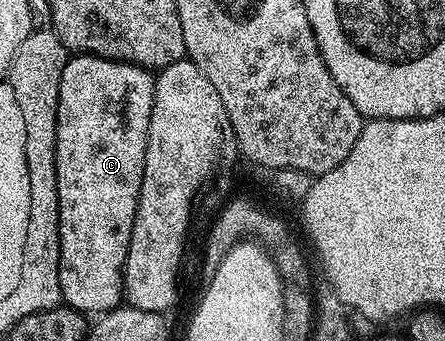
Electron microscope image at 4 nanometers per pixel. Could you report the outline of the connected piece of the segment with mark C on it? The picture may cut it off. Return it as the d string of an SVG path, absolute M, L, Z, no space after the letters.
M73 54L62 69L60 92L56 102L56 206L60 208L60 294L63 302L78 312L107 313L121 306L124 293L124 262L130 245L130 233L134 229L136 206L140 200L155 88L156 80L149 68L137 67L135 63L121 63L119 59L103 59L101 55Z

